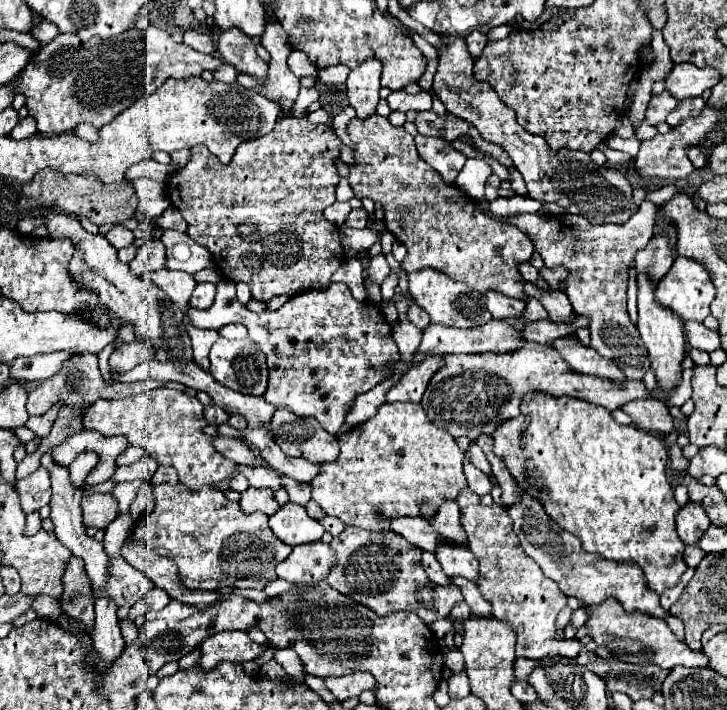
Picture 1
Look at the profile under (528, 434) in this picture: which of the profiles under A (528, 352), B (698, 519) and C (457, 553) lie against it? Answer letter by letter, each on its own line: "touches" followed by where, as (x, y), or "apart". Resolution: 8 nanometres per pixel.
A: touches (552, 396)
B: touches (676, 528)
C: apart

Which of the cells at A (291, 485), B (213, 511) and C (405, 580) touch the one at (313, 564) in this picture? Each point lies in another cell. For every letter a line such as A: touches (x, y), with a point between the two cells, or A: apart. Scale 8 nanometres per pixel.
A: apart
B: touches (281, 561)
C: touches (334, 560)

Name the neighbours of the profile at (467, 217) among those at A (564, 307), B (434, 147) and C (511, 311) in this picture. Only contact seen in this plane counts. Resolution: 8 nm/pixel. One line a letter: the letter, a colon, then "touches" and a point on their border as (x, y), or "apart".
A: touches (524, 291)
B: touches (429, 164)
C: touches (506, 295)

